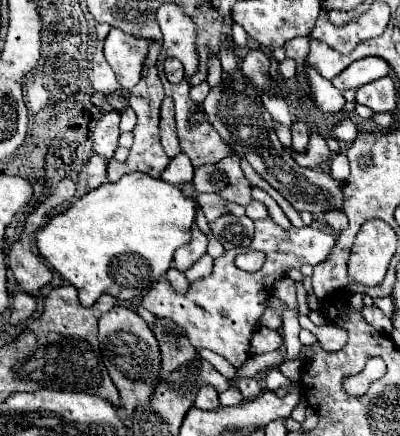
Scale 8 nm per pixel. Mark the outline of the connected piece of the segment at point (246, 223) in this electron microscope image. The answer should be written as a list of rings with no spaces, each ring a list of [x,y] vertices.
[[[222,215],[214,223],[210,223],[210,233],[222,243],[226,251],[238,249],[238,247],[248,247],[252,241],[252,231],[254,231],[254,221],[244,217],[234,217],[234,215]]]

